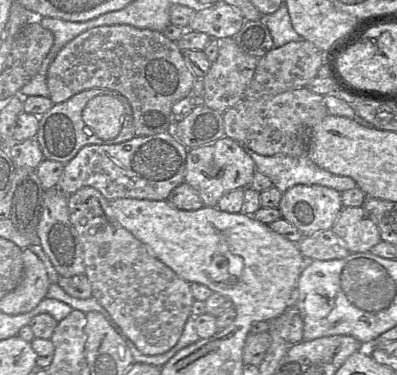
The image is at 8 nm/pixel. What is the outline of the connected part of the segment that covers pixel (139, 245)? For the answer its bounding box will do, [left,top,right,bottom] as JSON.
[68,186,195,356]

